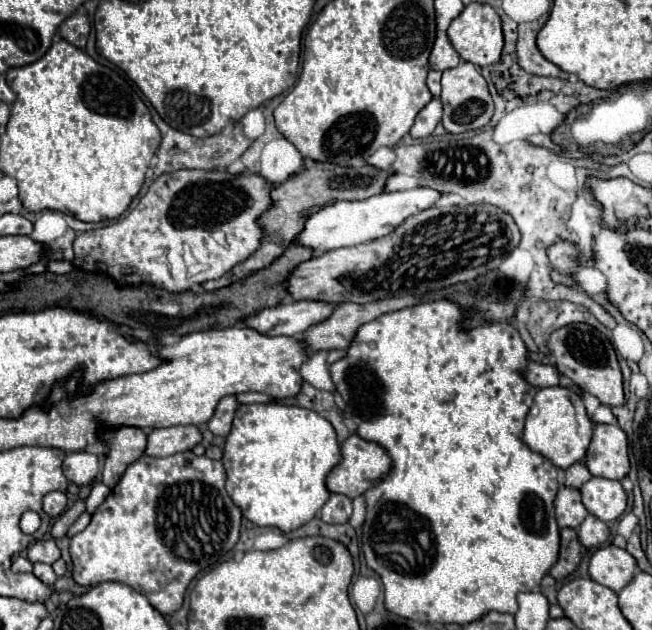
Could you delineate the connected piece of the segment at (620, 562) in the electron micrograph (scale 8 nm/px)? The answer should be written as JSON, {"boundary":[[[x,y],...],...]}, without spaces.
{"boundary":[[[615,545],[597,549],[589,561],[589,577],[615,593],[619,593],[633,579],[635,569],[635,559],[625,549]]]}

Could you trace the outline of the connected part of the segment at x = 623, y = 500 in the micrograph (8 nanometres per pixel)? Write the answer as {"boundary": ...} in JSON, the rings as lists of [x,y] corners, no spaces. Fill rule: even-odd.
{"boundary":[[[593,477],[581,487],[581,499],[585,509],[605,523],[617,521],[627,507],[627,495],[619,481]]]}

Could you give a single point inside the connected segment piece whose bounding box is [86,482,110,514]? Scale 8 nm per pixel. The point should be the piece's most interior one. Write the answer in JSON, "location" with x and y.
{"location":[99,492]}

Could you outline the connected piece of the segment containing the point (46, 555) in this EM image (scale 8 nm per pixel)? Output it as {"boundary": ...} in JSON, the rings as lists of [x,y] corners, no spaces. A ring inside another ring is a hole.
{"boundary":[[[41,539],[41,541],[35,541],[29,547],[27,557],[29,557],[31,563],[49,563],[51,565],[51,563],[55,563],[61,557],[61,553],[59,553],[59,549],[57,549],[53,539],[49,539],[49,541]]]}

